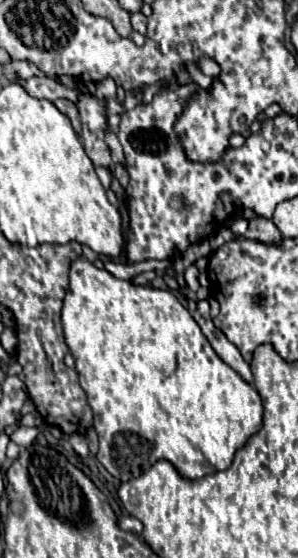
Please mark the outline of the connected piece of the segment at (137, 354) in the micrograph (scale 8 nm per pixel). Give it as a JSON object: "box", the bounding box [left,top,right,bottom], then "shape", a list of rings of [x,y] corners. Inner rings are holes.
{"box":[63,256,261,482],"shape":[[[83,256],[71,264],[69,290],[63,302],[63,332],[75,358],[81,388],[93,410],[99,436],[97,460],[109,474],[127,482],[141,476],[155,462],[167,460],[187,480],[199,480],[233,464],[237,448],[261,428],[261,398],[229,368],[201,334],[201,328],[167,290],[135,286],[95,268]]]}

